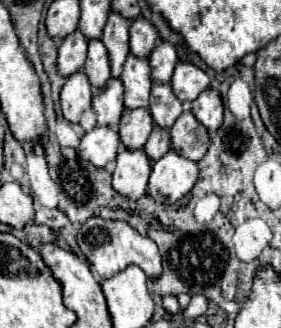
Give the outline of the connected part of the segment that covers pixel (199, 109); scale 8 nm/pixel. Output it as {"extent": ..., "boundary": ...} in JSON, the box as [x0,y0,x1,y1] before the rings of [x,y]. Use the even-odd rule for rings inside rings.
{"extent":[192,89,224,131],"boundary":[[[206,89],[198,95],[198,99],[192,103],[194,119],[204,125],[208,131],[218,131],[222,125],[222,113],[224,105],[220,95],[214,89]]]}

